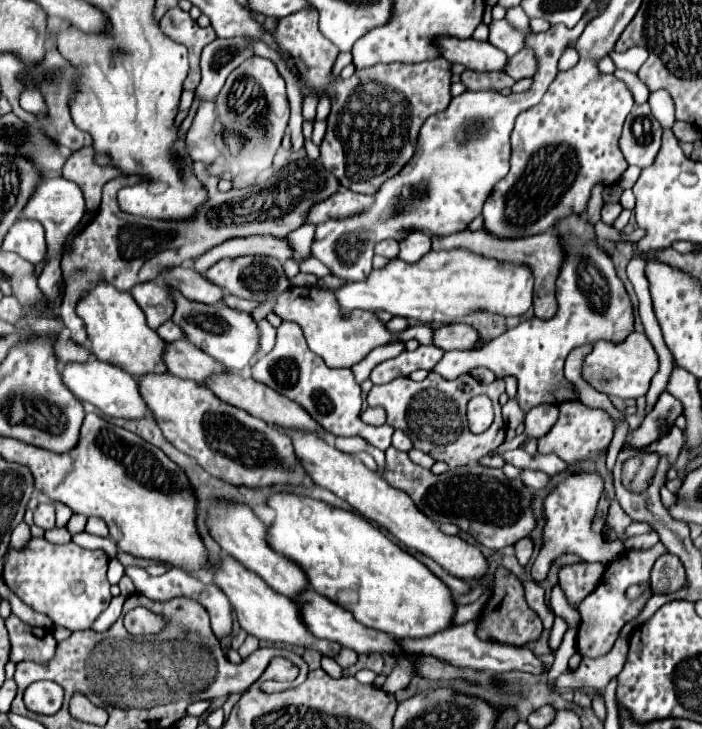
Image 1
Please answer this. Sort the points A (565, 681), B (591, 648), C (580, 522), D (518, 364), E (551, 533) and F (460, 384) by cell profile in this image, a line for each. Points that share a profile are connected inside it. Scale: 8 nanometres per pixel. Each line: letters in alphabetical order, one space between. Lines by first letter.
A
B
C E
D
F

